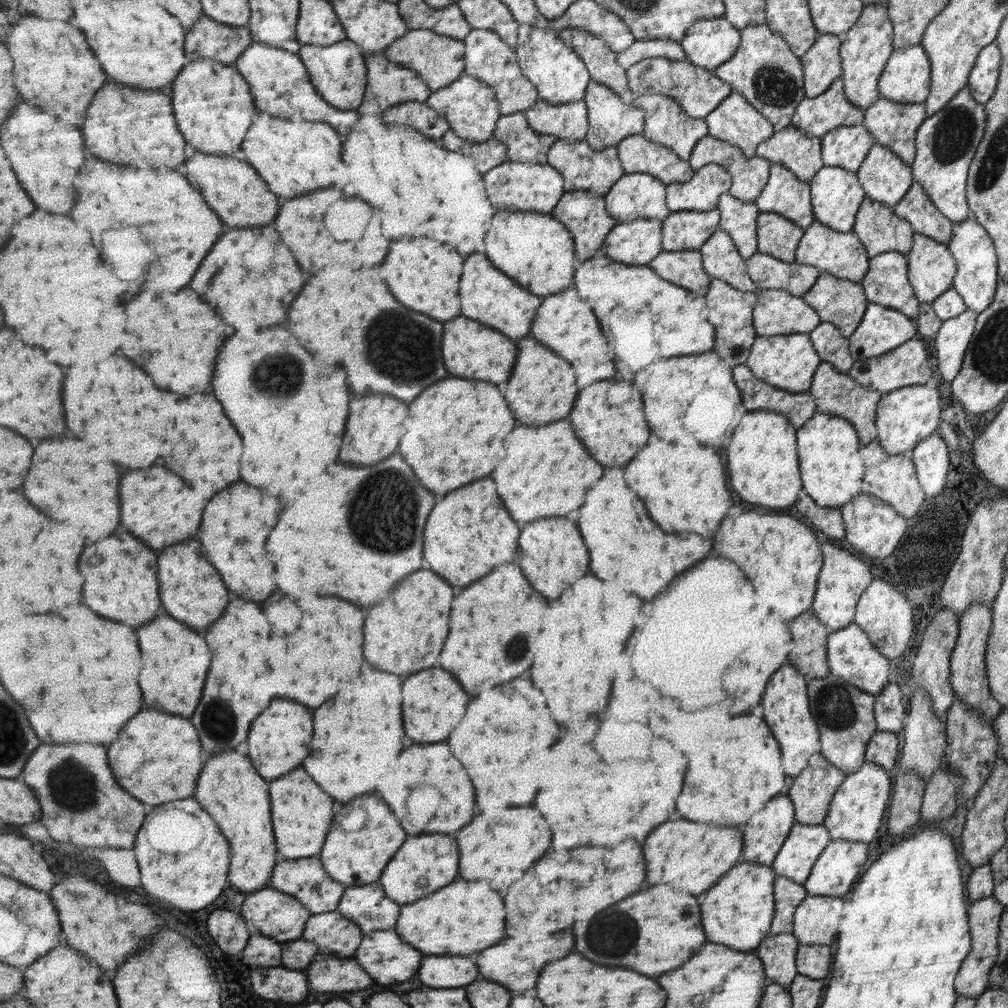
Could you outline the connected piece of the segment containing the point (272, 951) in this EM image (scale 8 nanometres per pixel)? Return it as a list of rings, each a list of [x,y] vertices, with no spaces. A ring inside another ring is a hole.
[[[259,930],[251,935],[250,943],[243,952],[242,961],[250,966],[276,967],[282,965],[283,942],[267,936]]]

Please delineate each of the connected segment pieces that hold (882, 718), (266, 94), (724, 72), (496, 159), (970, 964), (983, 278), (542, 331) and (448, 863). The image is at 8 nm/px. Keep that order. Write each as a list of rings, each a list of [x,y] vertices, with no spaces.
[[[896,682],[888,683],[873,702],[873,716],[876,730],[891,732],[894,735],[901,730],[905,720],[905,708],[901,704],[900,686]]]
[[[253,41],[243,55],[239,56],[236,68],[249,82],[257,109],[267,111],[279,118],[293,118],[295,114],[305,120],[327,120],[335,124],[341,134],[347,134],[359,121],[360,114],[356,111],[345,111],[331,106],[315,88],[303,59],[287,49],[271,47],[259,41]]]
[[[749,23],[740,32],[741,42],[737,50],[712,72],[762,113],[776,132],[790,124],[797,104],[804,98],[801,61],[791,52],[787,41],[773,33],[765,23]]]
[[[449,129],[443,135],[440,144],[453,152],[463,153],[463,155],[471,157],[475,161],[479,172],[483,174],[509,162],[507,145],[495,136],[479,143],[463,139],[463,137],[457,135],[455,130]]]
[[[993,896],[983,897],[970,903],[967,909],[967,923],[969,923],[969,937],[971,937],[971,950],[963,958],[957,974],[953,980],[957,996],[977,998],[987,987],[989,972],[993,971],[995,960],[997,960],[997,934],[1000,914],[1003,912],[1003,905]]]
[[[970,213],[965,220],[951,224],[951,238],[946,245],[955,260],[955,276],[950,288],[959,293],[966,310],[983,312],[991,304],[997,284],[997,258],[991,237],[977,224],[976,218]]]
[[[575,286],[567,287],[543,299],[543,308],[539,308],[539,316],[535,318],[535,328],[531,334],[559,352],[565,360],[571,360],[571,364],[575,364],[575,370],[579,372],[579,384],[591,386],[599,380],[613,378],[617,374],[617,360],[613,354],[609,356],[611,346],[607,336],[603,334],[597,314],[583,298],[579,298],[578,289]]]
[[[433,834],[433,836],[409,836],[407,844],[395,854],[395,860],[383,872],[383,889],[388,897],[400,905],[415,902],[429,896],[431,892],[451,884],[459,876],[459,844],[453,836]]]

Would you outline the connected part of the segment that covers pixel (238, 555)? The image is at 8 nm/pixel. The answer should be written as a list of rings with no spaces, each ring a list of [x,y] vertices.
[[[237,482],[235,486],[219,492],[219,496],[207,504],[201,532],[213,534],[201,536],[203,548],[207,548],[207,556],[211,556],[211,562],[219,568],[219,572],[223,572],[223,580],[227,580],[231,592],[243,596],[245,600],[261,602],[277,588],[273,580],[275,572],[265,562],[265,536],[269,536],[277,526],[281,512],[283,506],[277,496],[265,494],[261,488],[249,486],[247,482]]]

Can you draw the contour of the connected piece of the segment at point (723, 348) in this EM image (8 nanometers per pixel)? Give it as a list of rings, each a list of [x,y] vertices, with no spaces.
[[[714,278],[710,280],[710,286],[703,297],[708,310],[707,321],[713,325],[715,335],[713,350],[723,356],[723,360],[727,360],[727,364],[731,366],[745,364],[757,338],[753,327],[753,308],[758,300],[757,292],[743,292],[719,278]]]

